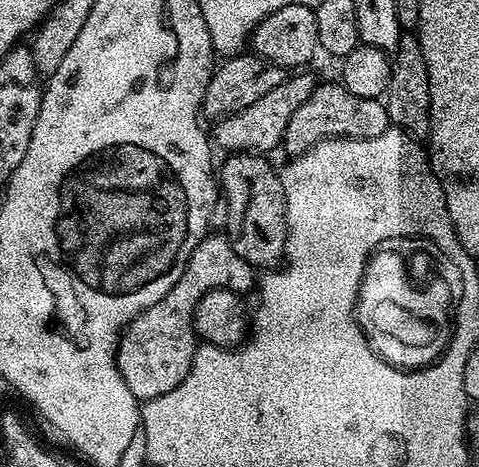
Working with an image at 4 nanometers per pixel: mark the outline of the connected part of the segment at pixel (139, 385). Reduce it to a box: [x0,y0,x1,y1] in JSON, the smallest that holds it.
[115,233,256,401]

